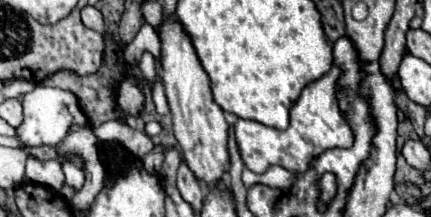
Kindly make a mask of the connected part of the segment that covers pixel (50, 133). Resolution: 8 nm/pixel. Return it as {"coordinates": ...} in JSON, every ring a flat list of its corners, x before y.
{"coordinates":[[36,84,32,92,24,94,22,106,24,106,24,122,16,128,16,132,18,132,18,138,28,146,42,146,42,144,58,146,70,134,72,126,88,124,88,118,82,112,76,94,68,90]]}

